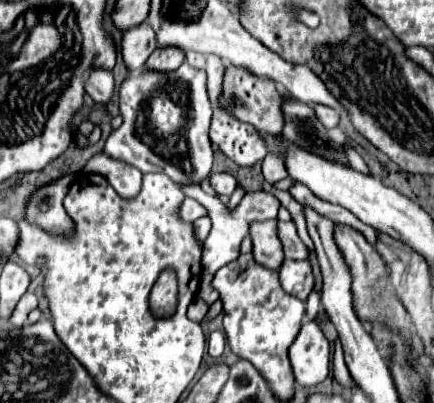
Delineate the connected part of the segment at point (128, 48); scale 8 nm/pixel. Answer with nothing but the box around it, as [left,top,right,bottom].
[121,21,157,71]

